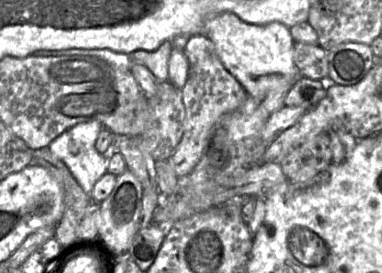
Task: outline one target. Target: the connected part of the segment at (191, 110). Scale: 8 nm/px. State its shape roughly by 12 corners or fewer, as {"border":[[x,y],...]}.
{"border":[[205,35],[188,38],[184,131],[169,157],[195,168],[217,120],[248,97]]}

